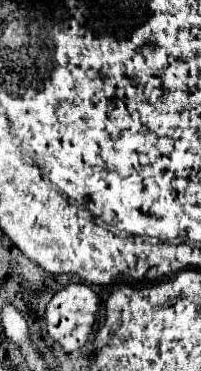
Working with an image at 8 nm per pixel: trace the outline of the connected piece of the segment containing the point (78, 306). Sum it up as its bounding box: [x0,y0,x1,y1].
[45,284,97,354]

